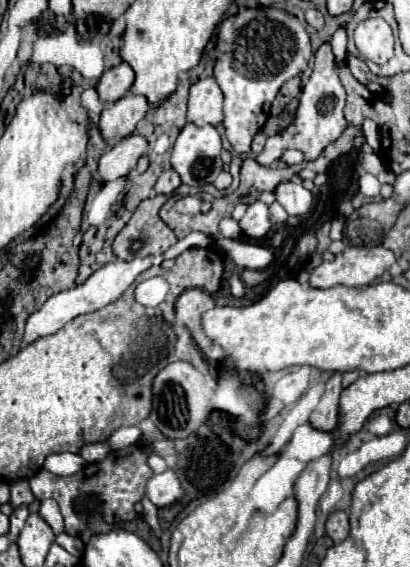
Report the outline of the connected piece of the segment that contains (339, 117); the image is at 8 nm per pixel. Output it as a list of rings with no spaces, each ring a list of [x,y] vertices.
[[[325,41],[325,43],[321,43],[321,47],[315,53],[315,67],[313,67],[311,79],[307,81],[307,85],[301,91],[301,99],[299,99],[299,107],[297,107],[293,123],[289,127],[285,127],[283,131],[279,131],[277,135],[269,137],[265,149],[255,157],[255,161],[261,165],[271,165],[271,163],[279,161],[283,151],[287,151],[287,149],[299,149],[305,155],[305,161],[317,159],[319,153],[331,141],[335,141],[347,127],[347,121],[343,117],[345,99],[347,99],[347,93],[339,81],[339,75],[335,73],[335,55],[331,51],[331,43]]]

